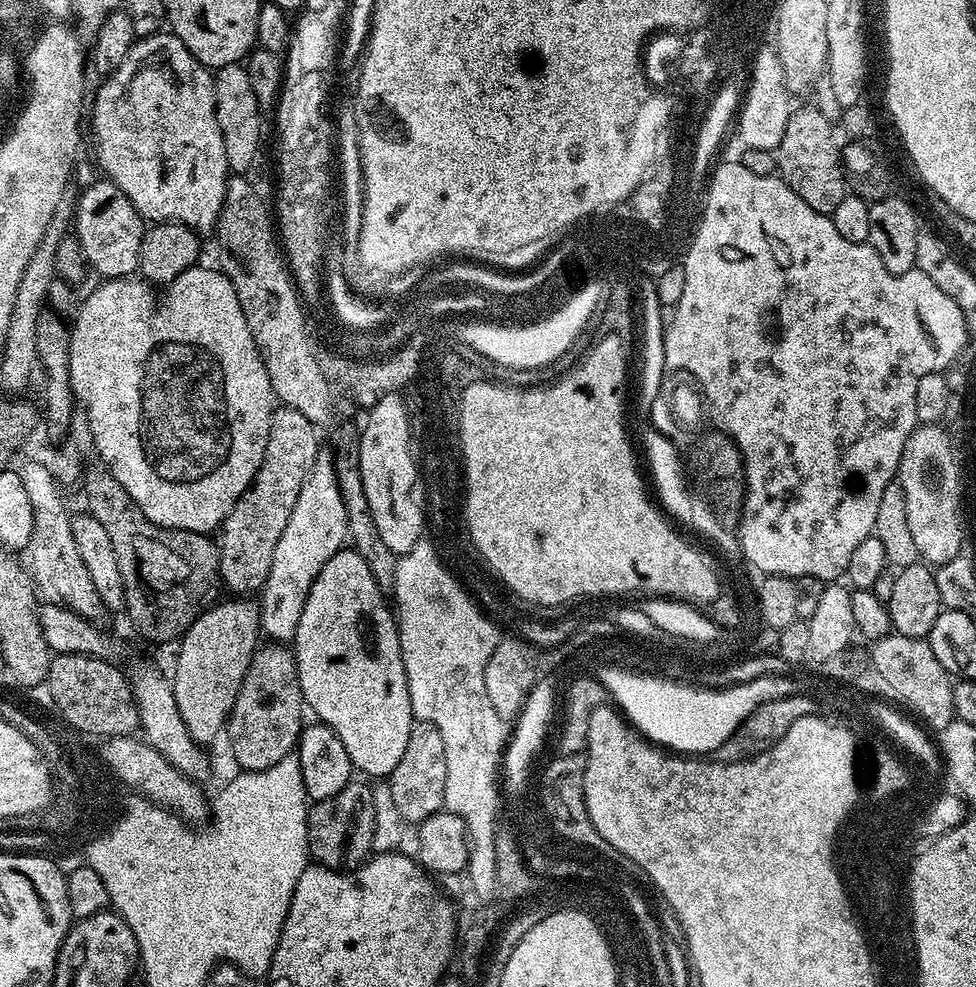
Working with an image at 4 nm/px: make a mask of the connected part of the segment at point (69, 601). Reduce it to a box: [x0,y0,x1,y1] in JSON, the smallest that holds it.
[18,462,102,618]

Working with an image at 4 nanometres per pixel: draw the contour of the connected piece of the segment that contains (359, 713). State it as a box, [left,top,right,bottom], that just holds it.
[294,546,414,778]

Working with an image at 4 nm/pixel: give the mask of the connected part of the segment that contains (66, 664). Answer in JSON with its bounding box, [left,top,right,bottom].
[46,654,140,738]

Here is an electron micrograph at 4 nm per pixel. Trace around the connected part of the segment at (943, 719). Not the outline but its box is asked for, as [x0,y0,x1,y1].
[872,634,956,730]

